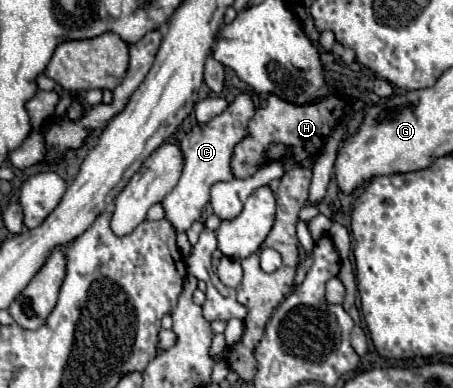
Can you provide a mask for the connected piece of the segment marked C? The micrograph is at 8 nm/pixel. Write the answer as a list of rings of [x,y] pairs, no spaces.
[[[238,95],[224,113],[210,119],[206,125],[198,127],[198,131],[190,131],[180,141],[180,151],[184,157],[184,167],[178,185],[162,199],[162,207],[166,219],[176,229],[176,233],[184,233],[190,229],[194,221],[200,219],[206,203],[210,201],[210,187],[218,181],[232,181],[234,173],[230,169],[234,147],[248,137],[248,121],[254,115],[254,103],[248,95]]]

